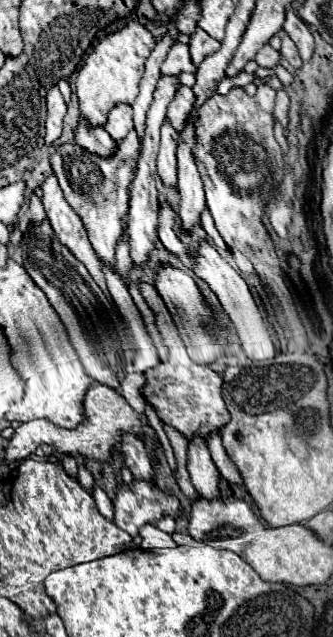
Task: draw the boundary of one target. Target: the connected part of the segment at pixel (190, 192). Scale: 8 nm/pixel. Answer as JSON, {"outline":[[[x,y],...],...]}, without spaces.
{"outline":[[[187,125],[181,133],[181,143],[177,147],[177,189],[179,189],[179,219],[181,229],[191,233],[193,225],[199,223],[199,215],[205,209],[203,183],[197,173],[195,157],[191,155],[193,147],[193,127]]]}

